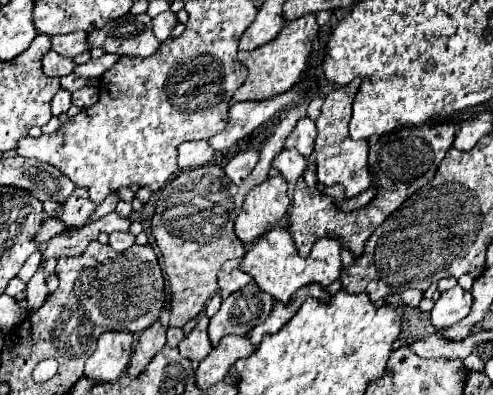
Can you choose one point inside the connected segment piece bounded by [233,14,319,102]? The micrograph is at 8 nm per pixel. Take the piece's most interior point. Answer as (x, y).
(274, 68)

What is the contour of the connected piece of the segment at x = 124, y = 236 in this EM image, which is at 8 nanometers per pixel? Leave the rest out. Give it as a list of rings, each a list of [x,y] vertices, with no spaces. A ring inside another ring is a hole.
[[[113,232],[113,234],[109,234],[109,246],[113,246],[115,252],[125,252],[133,244],[135,244],[135,236],[131,232]]]

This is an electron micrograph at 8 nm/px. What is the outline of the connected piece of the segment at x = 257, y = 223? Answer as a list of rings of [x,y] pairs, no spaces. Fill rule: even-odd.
[[[283,176],[267,178],[255,186],[243,202],[243,208],[235,220],[235,234],[241,242],[253,244],[273,224],[281,222],[291,204],[289,186]]]

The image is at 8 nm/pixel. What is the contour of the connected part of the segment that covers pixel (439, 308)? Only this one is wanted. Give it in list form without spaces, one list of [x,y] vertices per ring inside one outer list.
[[[455,286],[455,288],[443,292],[439,296],[439,300],[435,302],[435,306],[431,310],[431,324],[437,330],[457,324],[459,320],[463,320],[469,314],[471,304],[473,304],[471,292],[463,290],[461,286]]]

